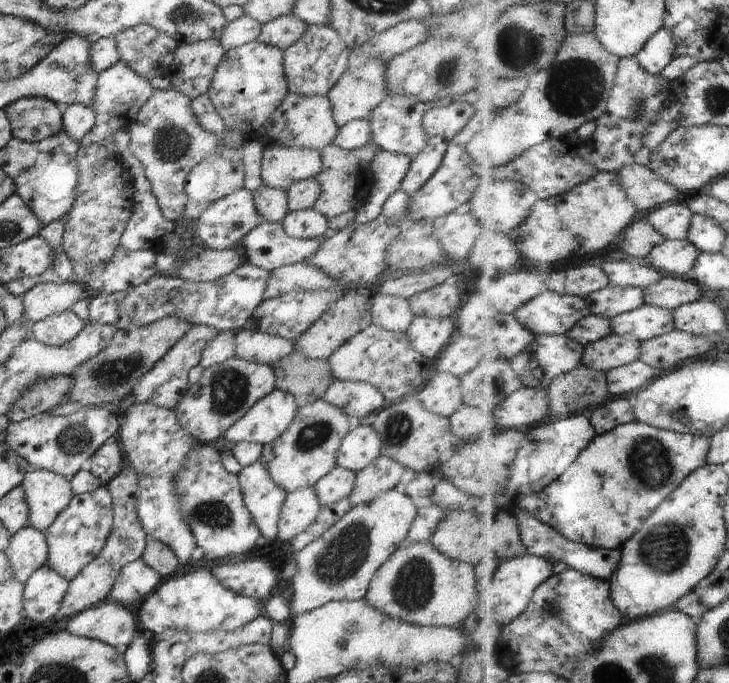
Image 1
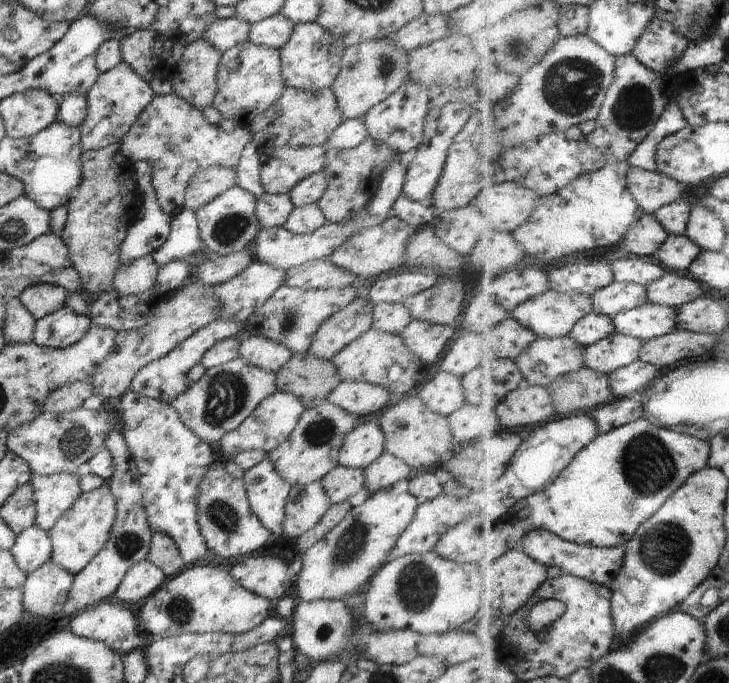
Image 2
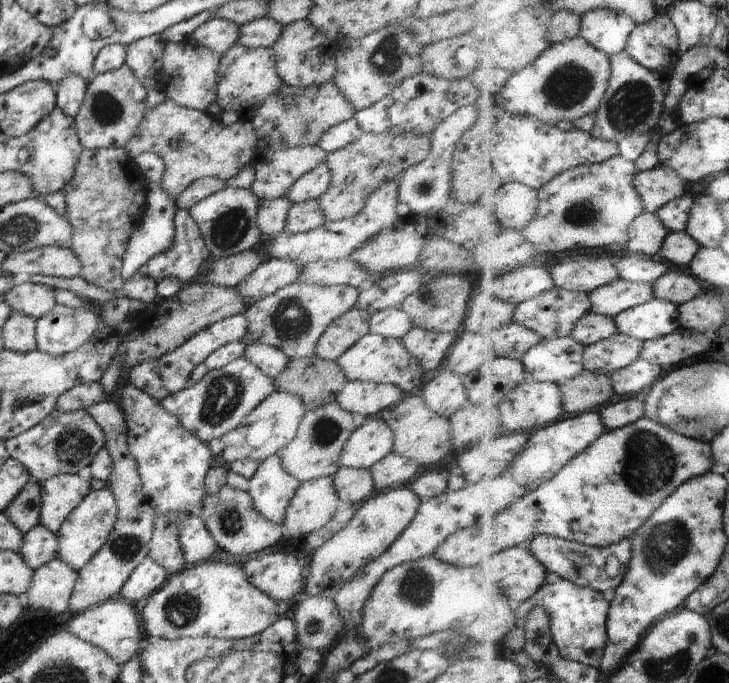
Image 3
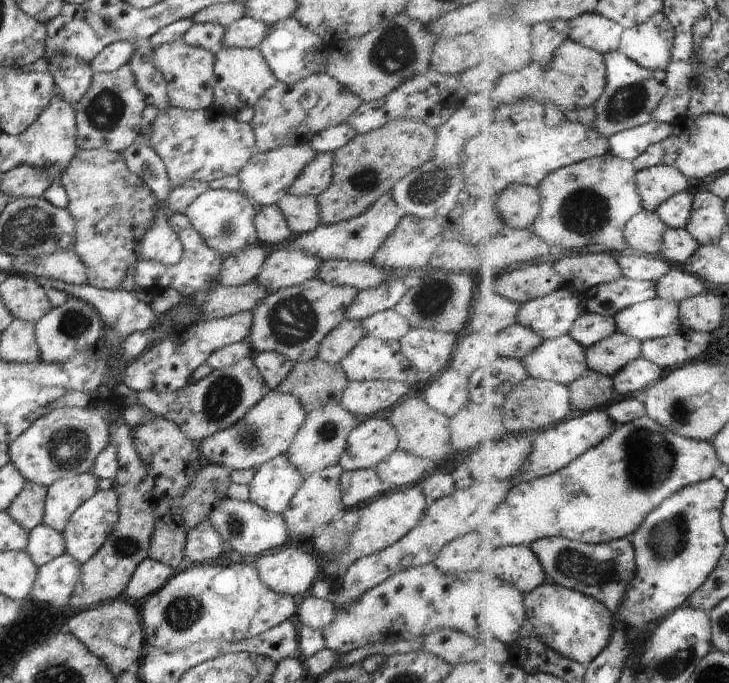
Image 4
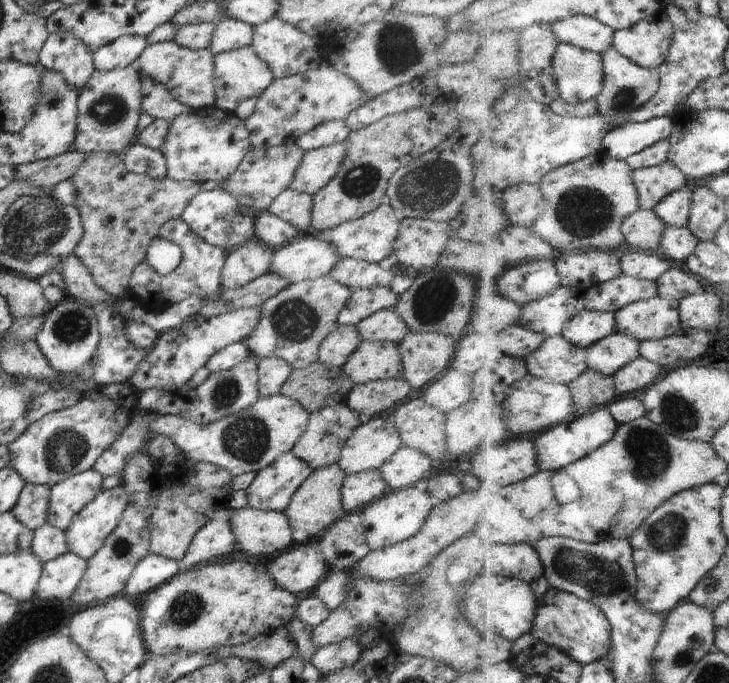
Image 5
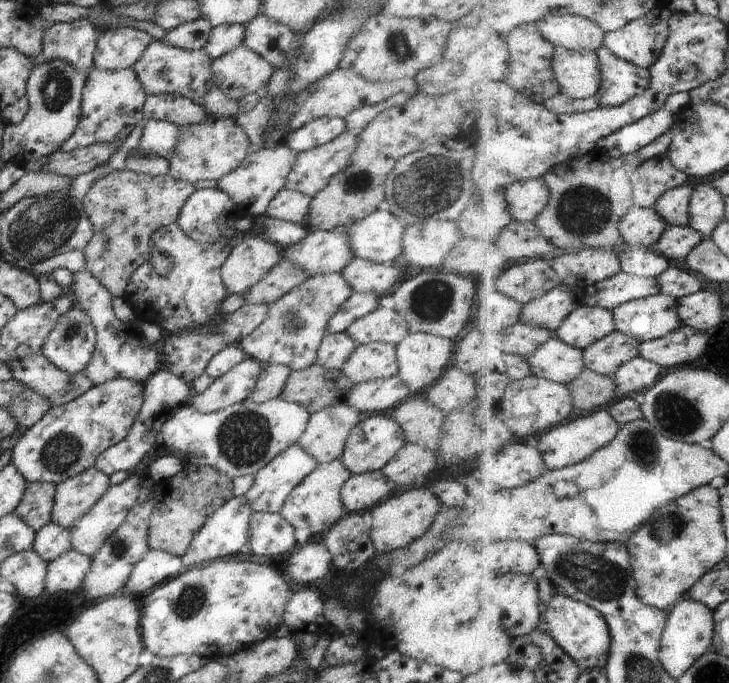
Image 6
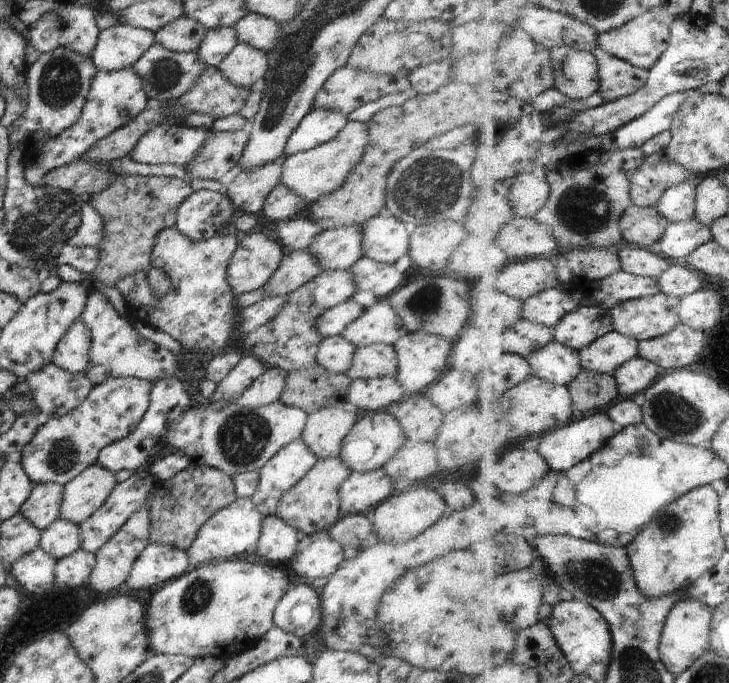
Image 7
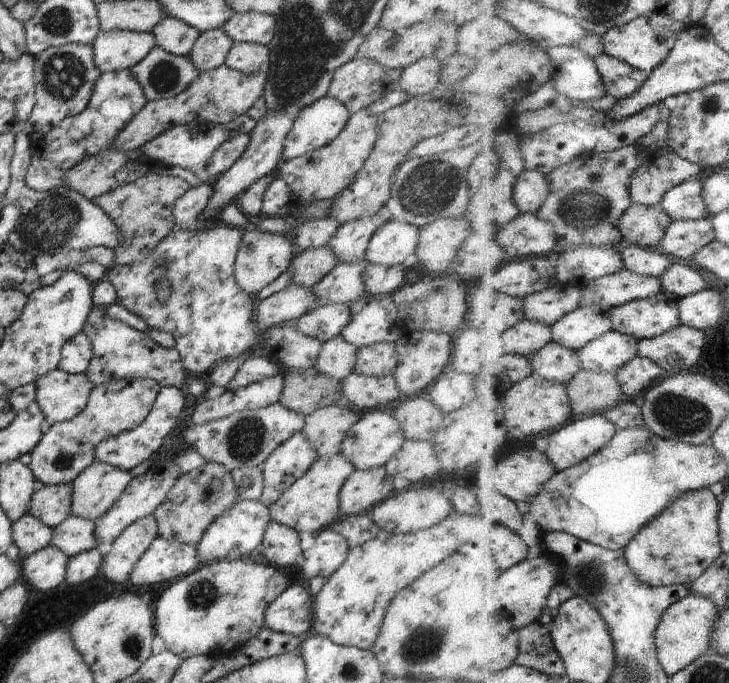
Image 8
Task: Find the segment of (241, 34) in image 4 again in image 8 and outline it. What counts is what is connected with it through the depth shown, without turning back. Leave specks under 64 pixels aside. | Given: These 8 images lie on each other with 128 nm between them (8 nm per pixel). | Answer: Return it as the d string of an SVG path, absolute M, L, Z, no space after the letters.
M212 29L200 33L189 54L199 72L209 71L225 64L233 40L222 30Z

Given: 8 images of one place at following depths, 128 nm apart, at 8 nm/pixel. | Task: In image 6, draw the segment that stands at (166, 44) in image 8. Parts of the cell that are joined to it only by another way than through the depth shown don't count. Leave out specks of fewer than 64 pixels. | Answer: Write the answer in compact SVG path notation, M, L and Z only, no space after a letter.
M200 18L167 31L162 41L187 51L200 50L208 42L212 27L209 20Z

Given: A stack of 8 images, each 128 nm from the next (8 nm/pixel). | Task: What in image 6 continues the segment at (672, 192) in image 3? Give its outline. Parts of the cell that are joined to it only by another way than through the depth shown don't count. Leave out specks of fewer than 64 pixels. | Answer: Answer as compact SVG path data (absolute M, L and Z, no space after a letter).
M668 156L652 159L641 167L632 167L636 206L655 207L668 191L686 185L688 175L678 170Z

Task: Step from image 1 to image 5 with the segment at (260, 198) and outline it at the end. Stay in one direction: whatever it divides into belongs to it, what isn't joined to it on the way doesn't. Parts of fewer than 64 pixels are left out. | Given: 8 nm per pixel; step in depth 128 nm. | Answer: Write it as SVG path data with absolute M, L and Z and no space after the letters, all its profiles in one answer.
M262 211L255 216L255 237L273 250L290 244L301 235L297 228L270 211Z

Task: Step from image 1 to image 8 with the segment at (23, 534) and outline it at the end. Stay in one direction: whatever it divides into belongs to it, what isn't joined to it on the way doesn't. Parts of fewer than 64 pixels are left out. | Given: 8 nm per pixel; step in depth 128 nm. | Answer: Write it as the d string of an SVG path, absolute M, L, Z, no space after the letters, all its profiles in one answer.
M70 515L52 529L50 546L60 549L68 558L94 549L100 544L95 539L92 521Z

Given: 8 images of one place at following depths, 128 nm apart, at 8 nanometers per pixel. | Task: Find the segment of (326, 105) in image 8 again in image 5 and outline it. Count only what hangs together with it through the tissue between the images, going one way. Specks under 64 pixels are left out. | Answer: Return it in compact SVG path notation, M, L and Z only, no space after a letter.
M330 121L319 124L310 132L300 135L293 141L305 151L313 151L336 143L344 143L351 130L346 121Z

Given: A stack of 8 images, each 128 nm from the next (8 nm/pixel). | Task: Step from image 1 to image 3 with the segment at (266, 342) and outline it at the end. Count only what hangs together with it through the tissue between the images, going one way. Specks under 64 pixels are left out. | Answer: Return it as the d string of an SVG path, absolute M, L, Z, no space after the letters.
M261 342L245 345L244 357L272 380L288 366L290 359L279 348Z

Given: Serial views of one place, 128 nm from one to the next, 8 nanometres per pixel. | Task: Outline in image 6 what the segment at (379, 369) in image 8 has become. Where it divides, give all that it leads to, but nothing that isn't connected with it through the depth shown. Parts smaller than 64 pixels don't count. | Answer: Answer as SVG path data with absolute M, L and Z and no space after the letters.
M380 341L358 345L341 371L354 385L396 376L399 373L396 347Z

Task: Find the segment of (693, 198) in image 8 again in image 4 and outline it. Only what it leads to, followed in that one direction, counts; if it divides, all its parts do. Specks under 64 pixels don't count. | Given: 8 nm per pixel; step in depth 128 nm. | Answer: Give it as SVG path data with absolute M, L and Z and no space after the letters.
M678 193L659 208L658 214L672 228L686 229L695 214L695 194Z

